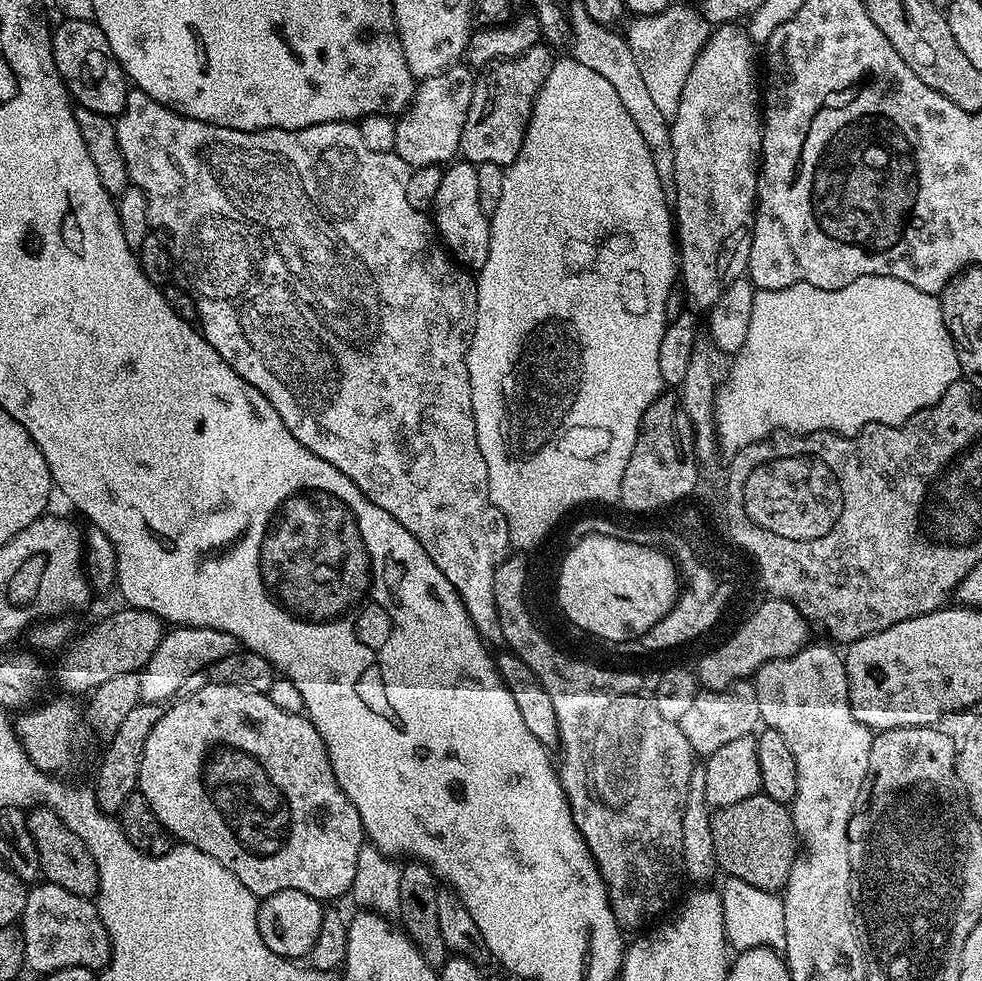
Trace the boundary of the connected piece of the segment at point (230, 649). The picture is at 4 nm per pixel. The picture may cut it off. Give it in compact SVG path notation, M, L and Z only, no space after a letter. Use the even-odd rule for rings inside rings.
M185 625L165 631L158 650L154 650L150 662L146 662L146 666L139 673L140 700L145 704L164 704L171 701L177 695L175 692L179 693L183 689L186 678L196 672L205 671L220 658L231 656L237 648L238 641L232 635L213 628Z

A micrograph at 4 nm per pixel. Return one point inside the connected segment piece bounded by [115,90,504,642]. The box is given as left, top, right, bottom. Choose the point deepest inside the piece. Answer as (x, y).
(319, 284)

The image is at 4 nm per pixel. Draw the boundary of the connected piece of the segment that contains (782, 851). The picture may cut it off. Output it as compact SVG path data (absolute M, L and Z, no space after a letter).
M757 794L725 808L717 808L712 812L712 834L716 863L719 871L725 872L725 877L750 882L750 886L758 886L758 890L774 893L779 893L787 884L798 855L798 837L789 805L779 804L774 802L774 798Z

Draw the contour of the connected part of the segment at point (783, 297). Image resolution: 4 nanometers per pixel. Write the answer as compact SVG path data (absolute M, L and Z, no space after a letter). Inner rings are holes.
M863 276L850 286L842 286L838 290L822 290L809 284L786 286L782 290L757 291L754 298L754 310L750 310L750 330L746 330L746 340L742 342L740 351L732 357L732 365L727 369L723 383L716 390L716 405L712 413L716 419L716 442L721 453L735 454L746 446L767 436L783 430L788 434L803 434L806 432L839 432L855 434L868 424L904 424L918 410L929 408L936 404L950 390L956 380L961 379L962 373L956 347L952 335L948 332L946 322L942 318L940 301L931 292L923 292L910 282L902 282L889 276Z

